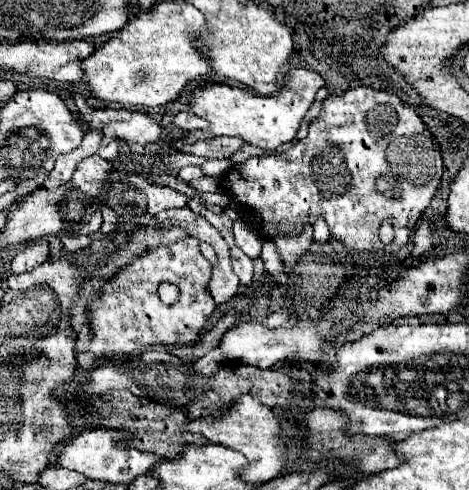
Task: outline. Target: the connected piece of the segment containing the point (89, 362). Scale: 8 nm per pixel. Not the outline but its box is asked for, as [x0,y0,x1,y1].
[77,238,215,370]

